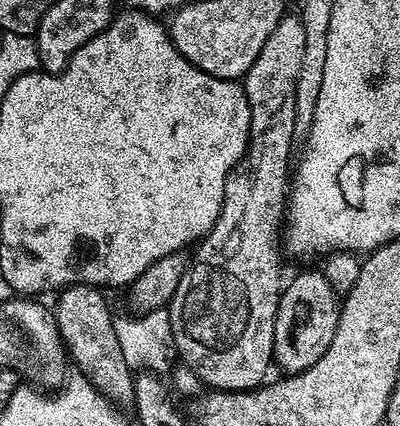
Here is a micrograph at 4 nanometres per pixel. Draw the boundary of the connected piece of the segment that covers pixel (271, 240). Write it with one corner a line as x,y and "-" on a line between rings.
284,16
273,28
269,35
269,40
265,40
261,52
257,55
257,60
249,68
249,72
242,79
243,91
247,93
247,103
249,104
249,140
247,141
247,153
243,156
243,161
232,170
231,175
225,180
225,196
221,204
221,212
213,224
213,228
203,239
194,247
195,255
190,255
187,271
181,276
181,284
177,284
177,292
171,297
169,303
169,320
172,322
172,336
175,341
175,352
178,361
184,367
192,370
200,383
212,391
226,390
234,392
237,390
254,390
266,383
267,369
272,369
275,353
273,352
273,332
275,331
275,321
277,320
277,308
279,307
279,295
281,293
281,281
279,282
279,246
281,250
281,227
285,222
285,205
289,197
289,179
293,174
293,154
291,158
291,146
296,145
293,134
293,96
295,95
295,85
297,84
297,71
301,68
301,56
305,56
305,28
303,27
302,17

